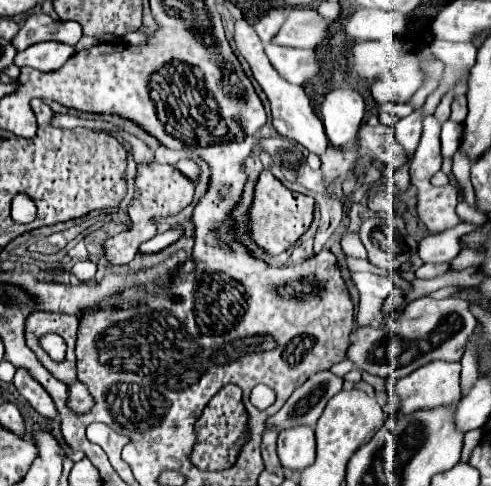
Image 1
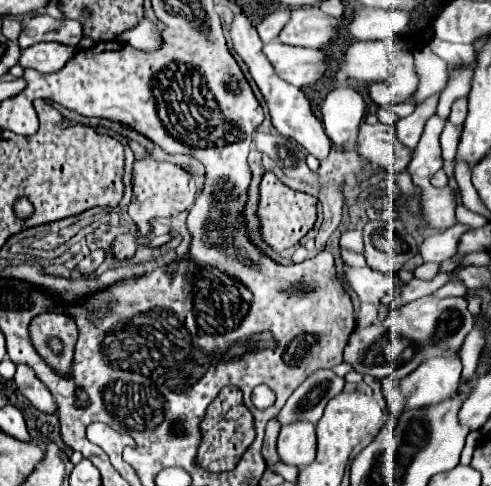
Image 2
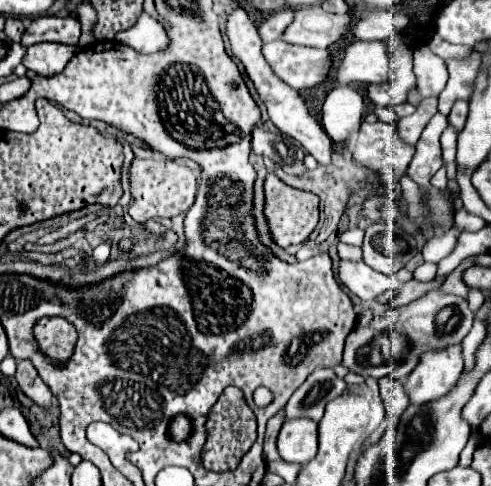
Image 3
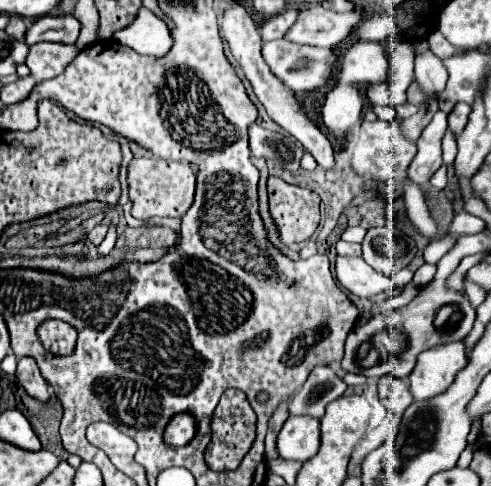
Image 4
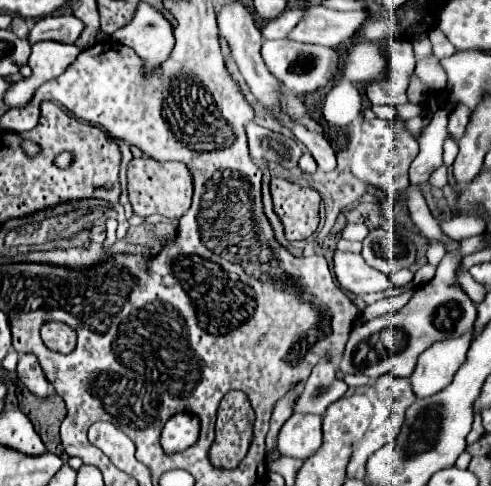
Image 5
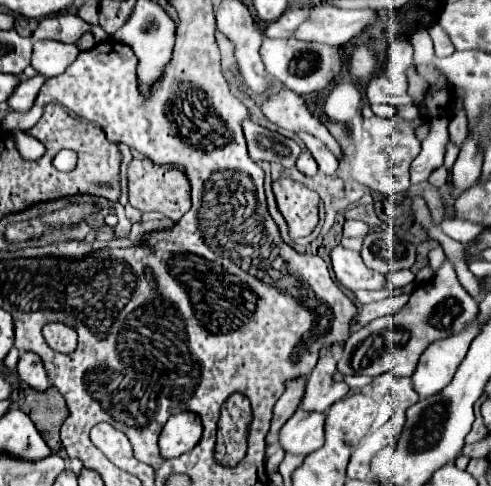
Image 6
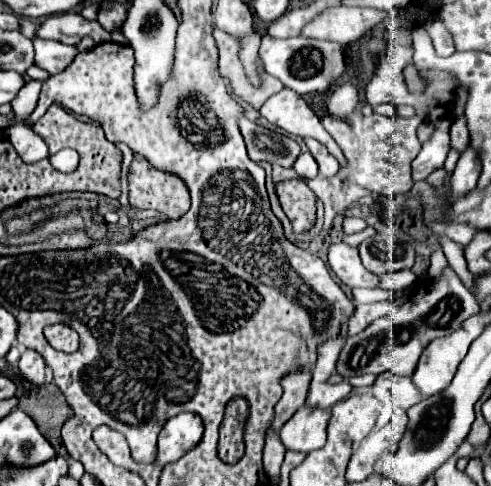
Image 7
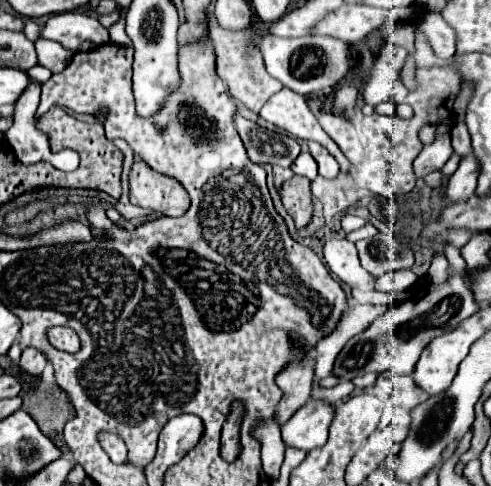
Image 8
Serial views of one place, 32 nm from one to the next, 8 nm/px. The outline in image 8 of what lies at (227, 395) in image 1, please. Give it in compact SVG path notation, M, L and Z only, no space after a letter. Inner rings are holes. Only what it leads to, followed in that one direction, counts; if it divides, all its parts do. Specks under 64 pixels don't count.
M236 400L230 408L228 420L222 426L222 438L220 438L220 456L226 462L234 462L240 456L240 424L244 416L244 404Z

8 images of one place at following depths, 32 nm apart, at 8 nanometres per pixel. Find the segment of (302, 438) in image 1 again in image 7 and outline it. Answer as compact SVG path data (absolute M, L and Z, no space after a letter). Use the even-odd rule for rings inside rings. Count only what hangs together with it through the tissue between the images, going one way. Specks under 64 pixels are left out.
M300 408L280 430L280 440L286 450L308 454L326 444L328 410Z

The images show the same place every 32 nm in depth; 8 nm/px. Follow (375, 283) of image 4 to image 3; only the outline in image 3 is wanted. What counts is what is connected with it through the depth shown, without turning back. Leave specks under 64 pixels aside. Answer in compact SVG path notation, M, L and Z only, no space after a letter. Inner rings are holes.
M340 260L338 278L362 302L374 302L384 292L398 288L398 284L392 276L380 274L366 264L354 264L354 262L346 262L346 260Z

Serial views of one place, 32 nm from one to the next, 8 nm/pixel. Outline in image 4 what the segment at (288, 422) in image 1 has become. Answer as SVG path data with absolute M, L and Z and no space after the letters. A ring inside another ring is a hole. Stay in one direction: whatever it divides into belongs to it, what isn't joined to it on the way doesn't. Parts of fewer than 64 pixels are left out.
M316 366L302 388L290 398L290 416L314 416L322 418L328 402L340 398L346 392L346 382L334 374L332 366Z

